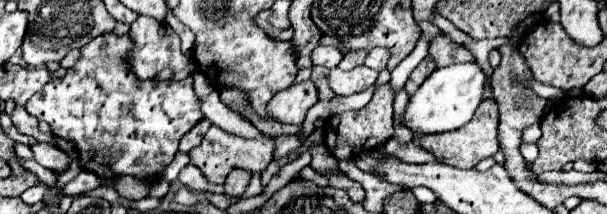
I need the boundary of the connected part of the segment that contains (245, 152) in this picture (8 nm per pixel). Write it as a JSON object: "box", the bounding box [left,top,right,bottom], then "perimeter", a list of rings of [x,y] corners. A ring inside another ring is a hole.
{"box":[188,125,272,185],"perimeter":[[[210,125],[208,133],[202,137],[202,143],[198,147],[194,147],[188,155],[190,155],[190,163],[196,165],[210,183],[222,185],[232,167],[244,167],[244,169],[250,169],[256,173],[264,171],[268,167],[268,163],[272,161],[272,139],[266,137],[264,141],[252,141],[252,139],[232,135],[216,125]]]}

